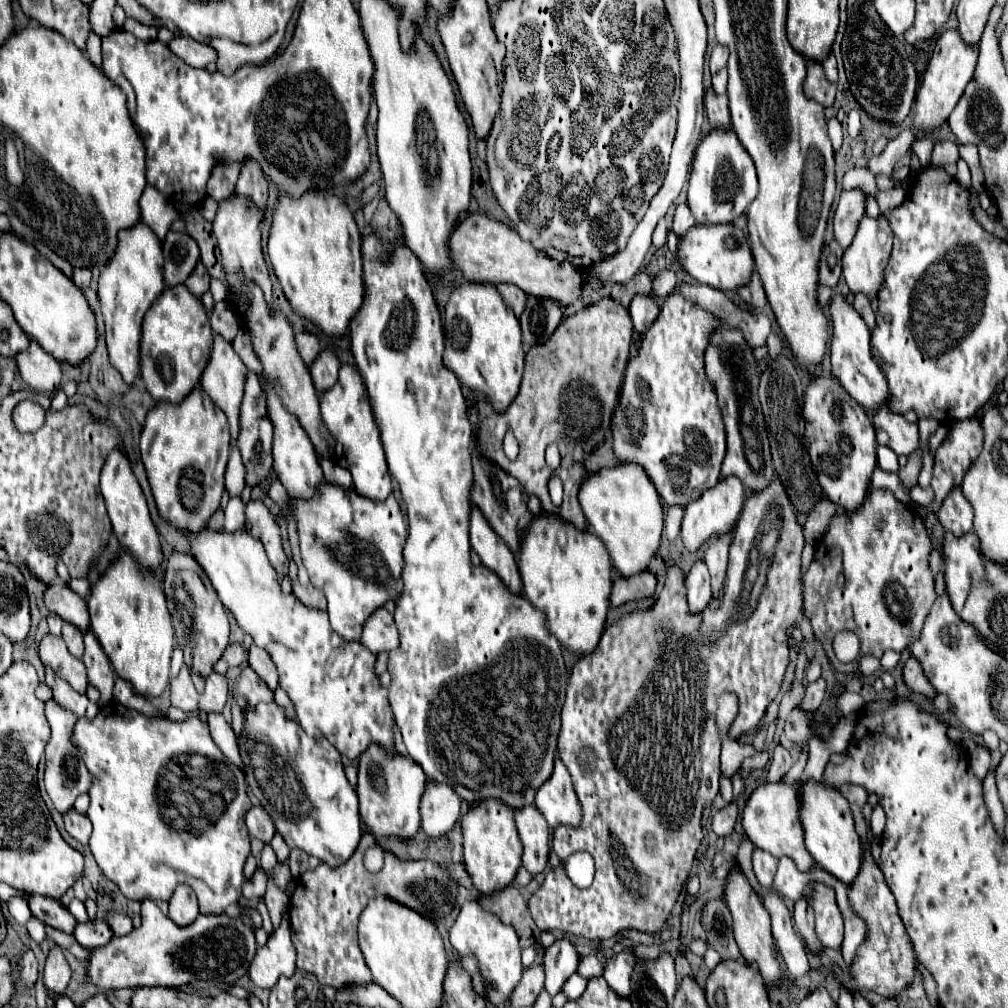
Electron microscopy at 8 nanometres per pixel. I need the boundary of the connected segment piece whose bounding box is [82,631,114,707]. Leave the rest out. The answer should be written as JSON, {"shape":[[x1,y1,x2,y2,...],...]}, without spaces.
{"shape":[[92,631,84,633,84,665,88,669,88,683,94,685,100,691,100,701,98,705,104,707,112,701,112,687,114,687,114,671,110,667,108,657,104,655,100,643,96,641]]}

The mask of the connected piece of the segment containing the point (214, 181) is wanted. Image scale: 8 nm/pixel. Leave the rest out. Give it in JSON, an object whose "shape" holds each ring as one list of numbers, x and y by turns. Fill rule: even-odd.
{"shape":[[218,163,208,179,208,195,214,197,216,201,232,197,238,173,240,173,240,163]]}

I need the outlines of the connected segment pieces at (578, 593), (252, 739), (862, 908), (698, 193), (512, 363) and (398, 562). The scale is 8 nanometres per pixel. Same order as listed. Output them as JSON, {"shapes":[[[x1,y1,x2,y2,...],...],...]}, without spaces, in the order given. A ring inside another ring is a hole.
{"shapes":[[[538,515,532,519,532,527,524,531,524,543,520,543,518,551,518,571,522,579,524,597,546,615,548,629,562,647,588,655,596,643,600,641,606,613,610,605,610,585,612,585,612,561,604,547,604,543,590,531,576,531,570,523,560,523,560,519,552,519,552,515]],[[276,701,260,703,252,707,252,711,246,711,242,733,236,737,236,743,244,761,248,787,272,817,276,831,284,837,288,847,302,849,308,855,326,861,330,867,344,865,360,843,362,823,358,813,358,795,346,779,340,753,332,751,324,739,312,739,312,735,304,733,300,723,290,719]],[[842,785,840,791,850,801,850,807,852,807,852,813,856,819,856,831,864,843,862,871,858,873,858,879,850,885,850,893,848,893,852,909,856,911,856,915,860,919,864,919,866,929,868,929,868,935,866,935,864,943,860,945,860,951,858,951,854,967,852,967,854,991,872,989,888,999,896,999,920,975,918,963,916,963,916,957,910,953,912,943,908,939,908,933,898,914,894,895,890,893,890,889,884,881,884,875,872,857,872,849,870,849,870,841,868,841,868,823,862,813,864,805,868,803,870,793,864,791,864,787,860,787,860,785],[902,947,904,947,904,951,902,951]],[[712,129,702,137,696,149,688,183,688,207,696,223,700,225,732,223,746,211,746,207,758,193,758,179,752,157,748,155,748,151,744,151,744,147,740,147,740,139,736,139,736,133,732,129]],[[462,283,450,295,444,313,446,333,446,367,452,369,462,385,482,391,486,399,504,411,516,397,524,375,524,351,522,331,516,315,494,285]],[[324,481,320,483,312,499,288,499,286,511,282,511,282,519,286,523,290,519,296,523,300,563,306,567,310,583,326,595,332,629,342,639,360,641,366,617,374,609,382,607,388,599,396,599,402,593,402,547,406,543,408,527,404,523,404,515,396,497,388,495,386,501,372,501,368,497,358,495,354,489,342,489,340,485,330,485]]]}

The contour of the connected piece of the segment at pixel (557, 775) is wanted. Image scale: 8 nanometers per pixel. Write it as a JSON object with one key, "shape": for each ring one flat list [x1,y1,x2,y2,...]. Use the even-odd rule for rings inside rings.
{"shape":[[556,757,554,771,552,771,548,783,544,783,544,787,540,787,540,791,536,791,534,803,542,811,542,815,546,817,546,821,552,829,560,823,570,825,570,827,580,825,582,807,580,807,580,801,572,787,568,769,560,761,560,757]]}

